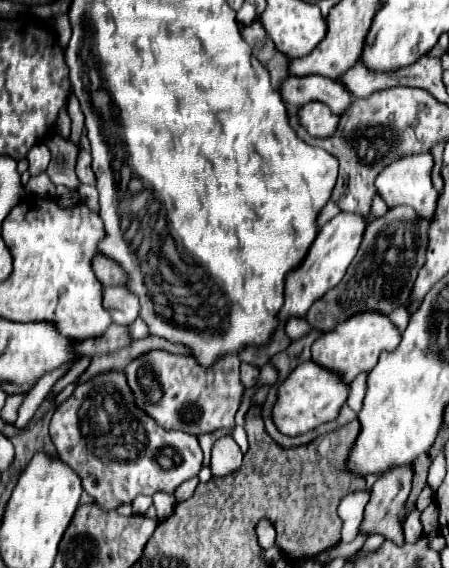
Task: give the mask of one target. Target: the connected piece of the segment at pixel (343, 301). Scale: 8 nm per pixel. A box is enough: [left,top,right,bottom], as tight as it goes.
[306,205,430,333]

